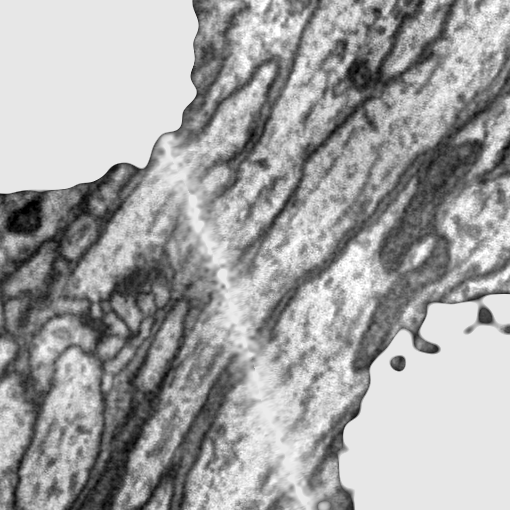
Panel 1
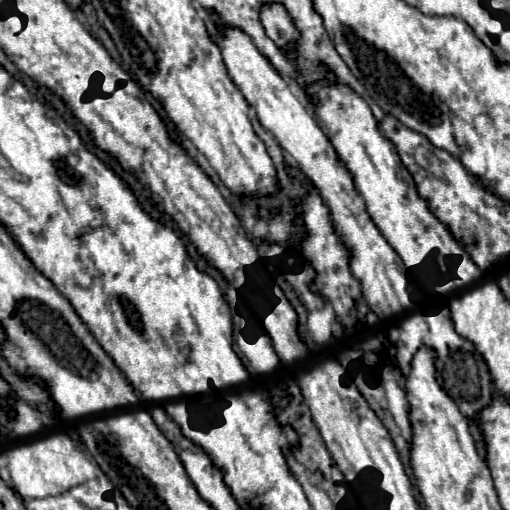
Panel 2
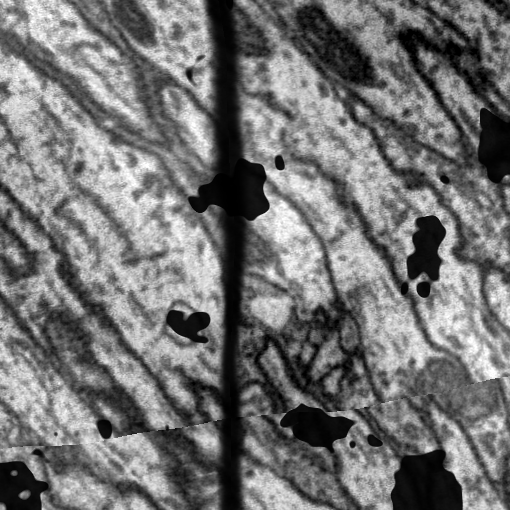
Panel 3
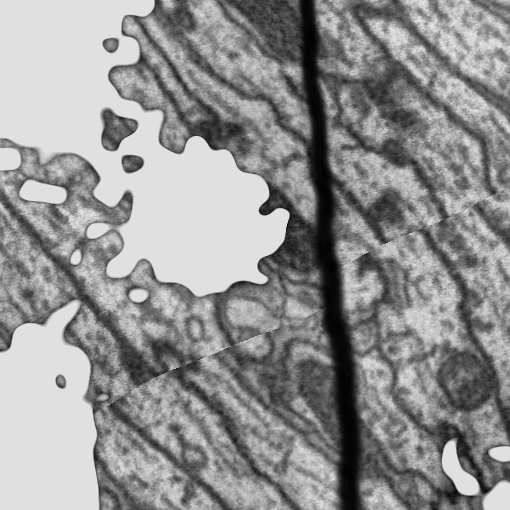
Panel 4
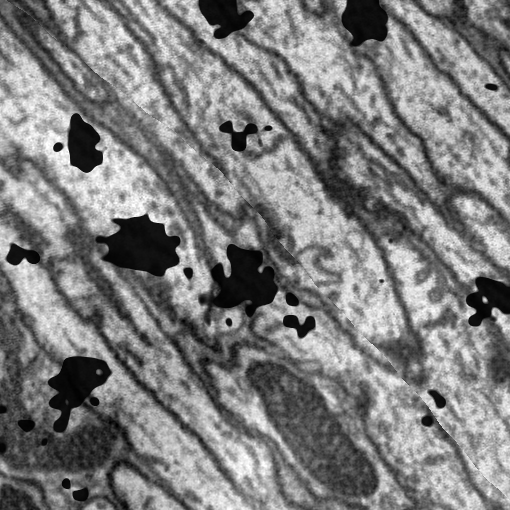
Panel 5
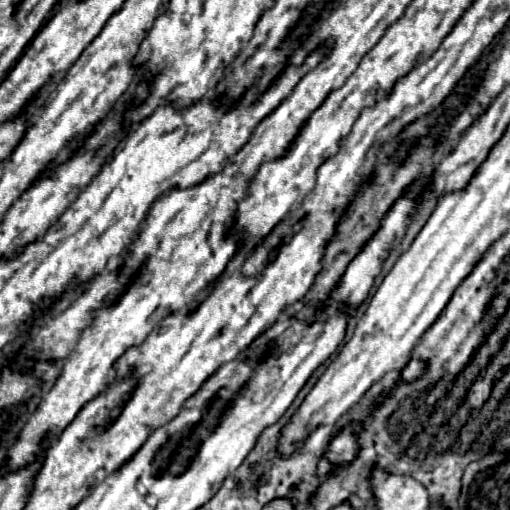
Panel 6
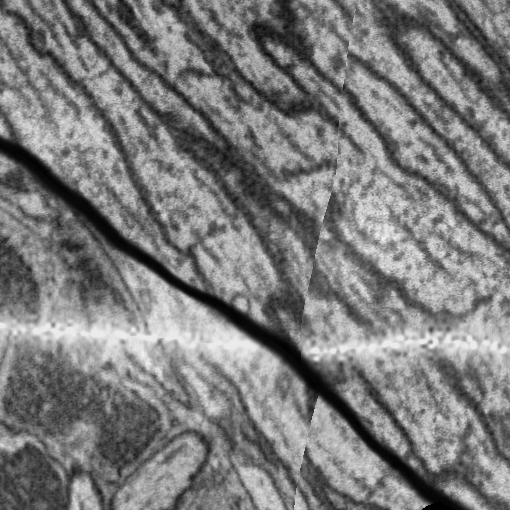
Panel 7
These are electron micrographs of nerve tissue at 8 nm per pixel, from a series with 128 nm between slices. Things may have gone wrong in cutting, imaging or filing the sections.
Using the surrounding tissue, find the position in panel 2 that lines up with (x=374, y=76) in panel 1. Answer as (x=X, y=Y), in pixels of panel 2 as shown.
(x=142, y=73)

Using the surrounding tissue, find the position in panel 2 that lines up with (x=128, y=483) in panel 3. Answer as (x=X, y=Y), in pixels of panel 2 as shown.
(x=89, y=469)

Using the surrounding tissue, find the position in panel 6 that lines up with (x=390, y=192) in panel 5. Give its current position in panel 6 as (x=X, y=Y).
(x=107, y=203)

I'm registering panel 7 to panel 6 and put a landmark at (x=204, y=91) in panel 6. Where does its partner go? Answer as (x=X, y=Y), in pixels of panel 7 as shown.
(x=284, y=118)

